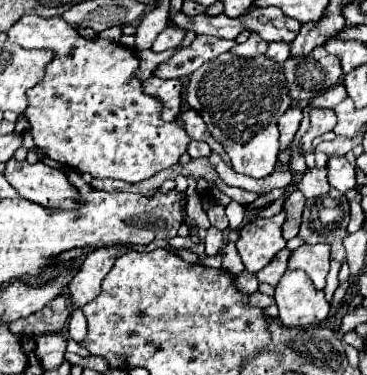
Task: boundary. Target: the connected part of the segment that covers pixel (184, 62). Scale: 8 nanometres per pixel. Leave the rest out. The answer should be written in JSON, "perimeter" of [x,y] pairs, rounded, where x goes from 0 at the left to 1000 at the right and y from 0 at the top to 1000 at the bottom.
{"perimeter":[[[548,93],[526,109],[526,120],[488,131],[460,163],[439,168],[417,200],[444,205],[444,211],[510,205],[510,200],[531,195],[559,163],[575,163],[591,147],[619,141],[635,125],[640,125],[640,109],[608,109],[608,104]]]}

